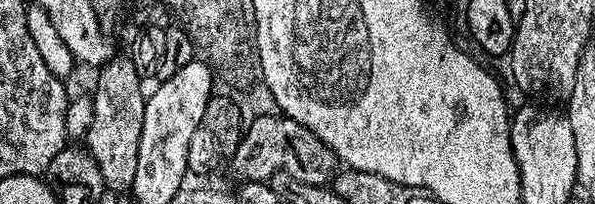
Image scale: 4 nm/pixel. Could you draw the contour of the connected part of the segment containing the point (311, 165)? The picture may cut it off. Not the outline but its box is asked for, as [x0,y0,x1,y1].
[230,112,337,186]

